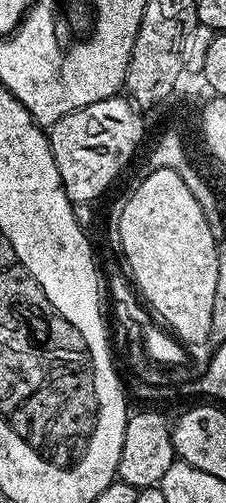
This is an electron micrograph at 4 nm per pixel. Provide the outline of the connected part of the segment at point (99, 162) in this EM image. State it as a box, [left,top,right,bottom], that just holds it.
[49,95,143,202]

